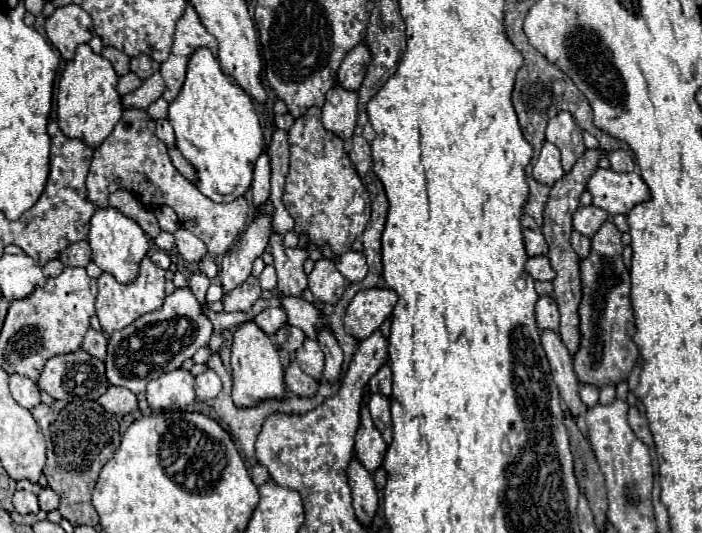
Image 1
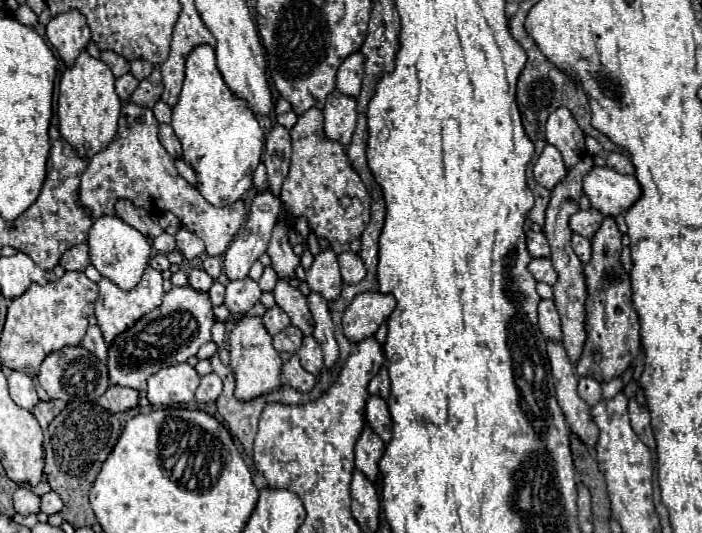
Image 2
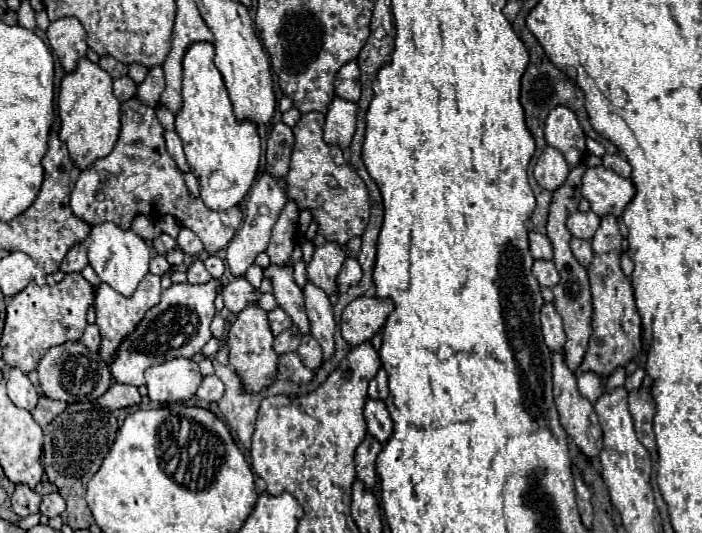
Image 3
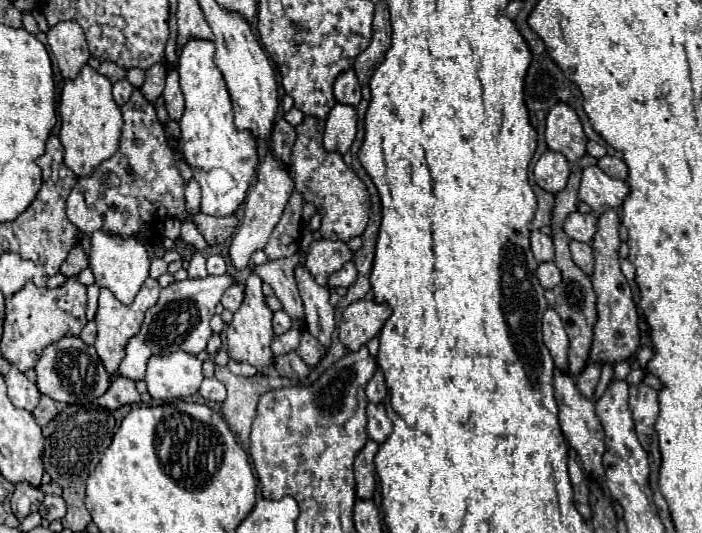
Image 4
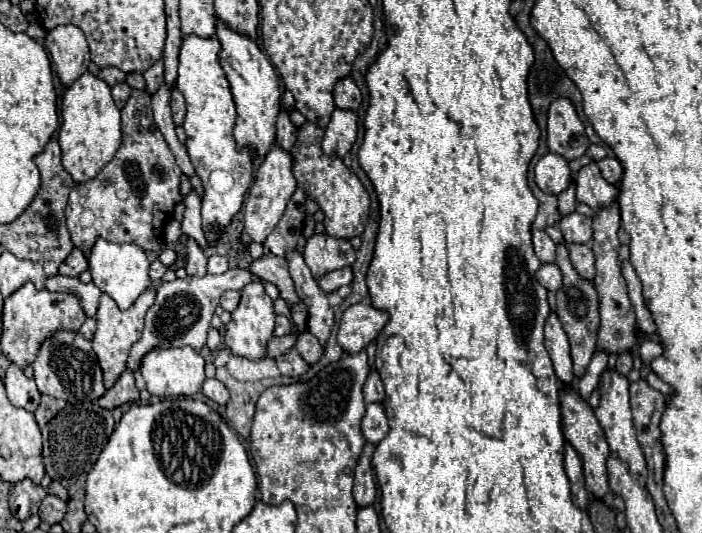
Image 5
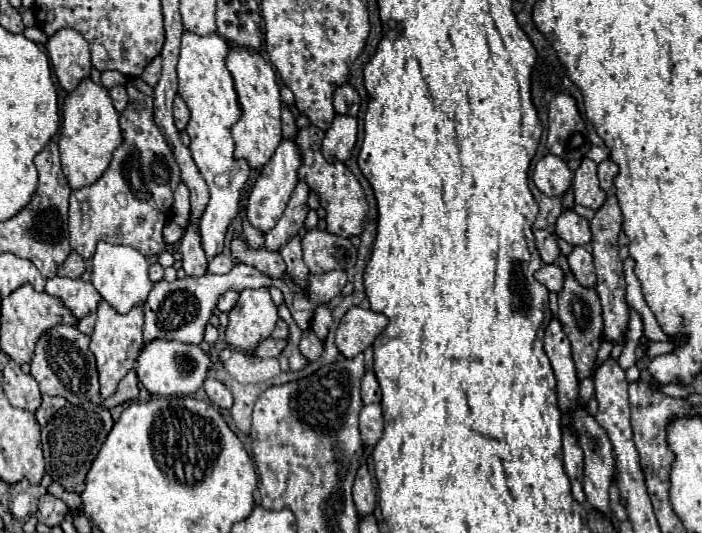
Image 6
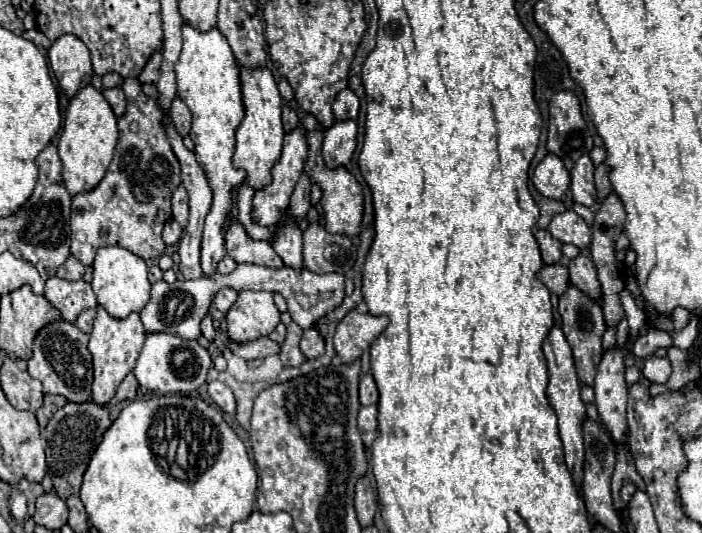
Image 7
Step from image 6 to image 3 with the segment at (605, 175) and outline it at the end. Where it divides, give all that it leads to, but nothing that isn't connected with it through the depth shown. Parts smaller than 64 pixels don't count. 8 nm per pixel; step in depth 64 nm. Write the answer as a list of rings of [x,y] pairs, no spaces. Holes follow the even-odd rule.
[[[606,154],[606,156],[602,158],[602,166],[608,168],[608,170],[612,170],[612,172],[616,172],[616,174],[622,176],[622,178],[630,178],[630,172],[632,172],[628,160],[626,160],[624,156],[618,156],[618,154],[612,154],[612,156]]]

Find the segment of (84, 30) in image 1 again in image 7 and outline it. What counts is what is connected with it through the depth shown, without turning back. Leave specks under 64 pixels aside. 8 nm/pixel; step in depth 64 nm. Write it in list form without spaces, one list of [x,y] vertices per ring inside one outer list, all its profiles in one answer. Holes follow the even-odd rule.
[[[72,34],[60,36],[48,50],[50,66],[58,78],[62,92],[72,98],[76,92],[92,82],[90,52],[82,40]]]

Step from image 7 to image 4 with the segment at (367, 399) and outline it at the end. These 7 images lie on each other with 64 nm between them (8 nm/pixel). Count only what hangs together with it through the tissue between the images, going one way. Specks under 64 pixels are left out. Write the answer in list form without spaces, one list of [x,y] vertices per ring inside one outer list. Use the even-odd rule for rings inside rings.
[[[376,370],[372,380],[368,382],[366,398],[368,398],[368,402],[384,402],[384,398],[386,398],[386,384],[384,384],[384,376],[382,376],[380,370]]]

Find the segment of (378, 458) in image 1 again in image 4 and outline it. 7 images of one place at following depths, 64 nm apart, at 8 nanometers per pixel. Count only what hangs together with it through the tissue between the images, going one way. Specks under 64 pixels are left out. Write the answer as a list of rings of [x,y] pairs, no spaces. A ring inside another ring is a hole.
[[[368,440],[366,446],[360,450],[354,462],[356,470],[356,498],[358,500],[370,500],[376,488],[376,476],[374,467],[374,454],[378,452],[378,444],[374,440]]]

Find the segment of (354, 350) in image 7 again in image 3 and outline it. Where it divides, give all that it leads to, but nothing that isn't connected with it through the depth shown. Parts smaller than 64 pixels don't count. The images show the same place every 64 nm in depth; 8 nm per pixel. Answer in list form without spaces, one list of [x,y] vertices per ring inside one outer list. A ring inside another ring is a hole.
[[[366,296],[352,300],[342,312],[340,322],[342,338],[350,346],[360,346],[362,342],[368,342],[384,326],[392,310],[394,310],[392,300],[366,298]]]

